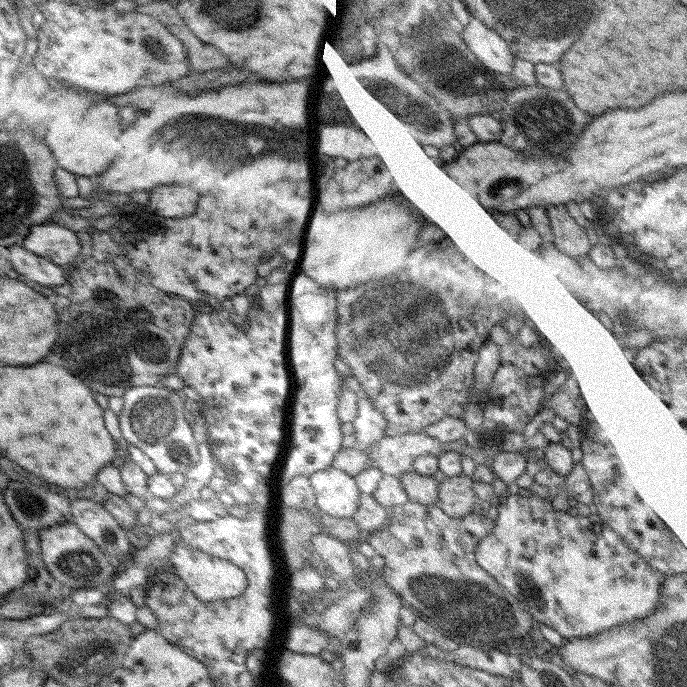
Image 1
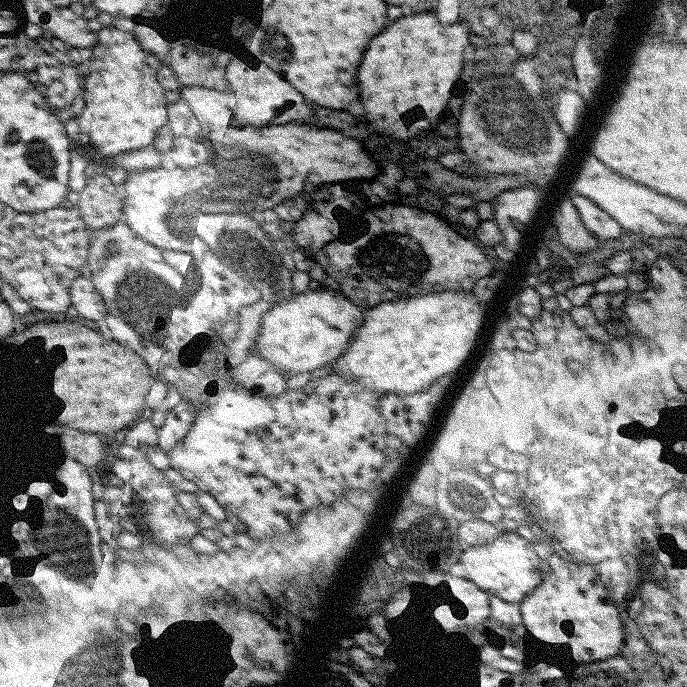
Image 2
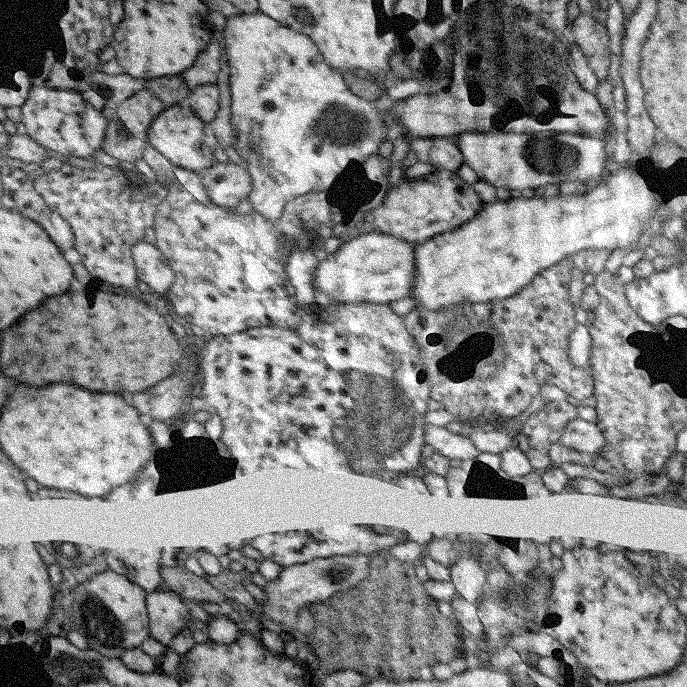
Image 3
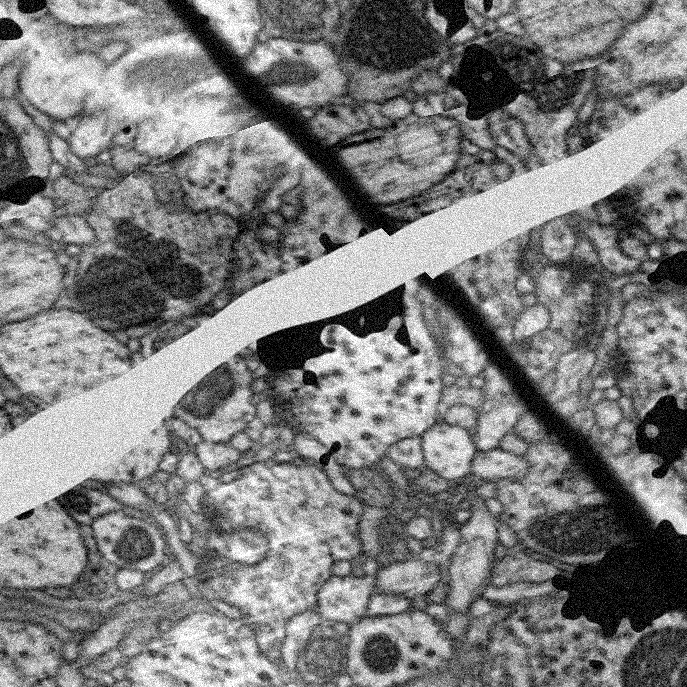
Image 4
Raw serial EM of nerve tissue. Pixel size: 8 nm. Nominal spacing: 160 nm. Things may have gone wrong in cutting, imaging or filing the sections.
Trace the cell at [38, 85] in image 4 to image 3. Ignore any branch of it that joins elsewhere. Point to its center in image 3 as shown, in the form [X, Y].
[180, 134]

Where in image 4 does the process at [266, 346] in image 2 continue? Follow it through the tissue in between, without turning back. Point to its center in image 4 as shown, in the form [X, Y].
[414, 156]

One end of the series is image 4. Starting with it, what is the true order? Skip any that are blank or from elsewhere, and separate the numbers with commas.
4, 1, 3, 2

